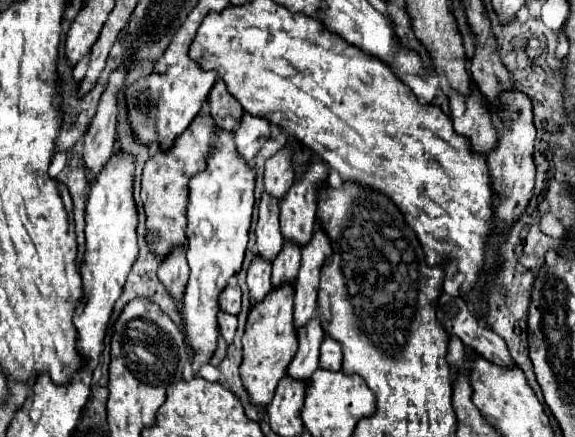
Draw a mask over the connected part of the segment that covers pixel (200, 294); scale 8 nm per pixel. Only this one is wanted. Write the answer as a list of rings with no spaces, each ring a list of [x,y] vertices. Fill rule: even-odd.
[[[244,113],[234,139],[228,131],[222,131],[216,147],[208,155],[208,165],[202,173],[196,173],[190,179],[190,203],[188,203],[188,265],[190,279],[182,301],[178,303],[178,313],[184,325],[186,341],[192,347],[192,371],[198,371],[202,365],[210,363],[218,347],[218,297],[224,291],[228,279],[236,275],[244,261],[244,251],[248,243],[248,229],[254,209],[254,169],[248,163],[260,151],[264,141],[270,135],[270,123],[266,119]],[[236,141],[236,147],[234,147]]]

